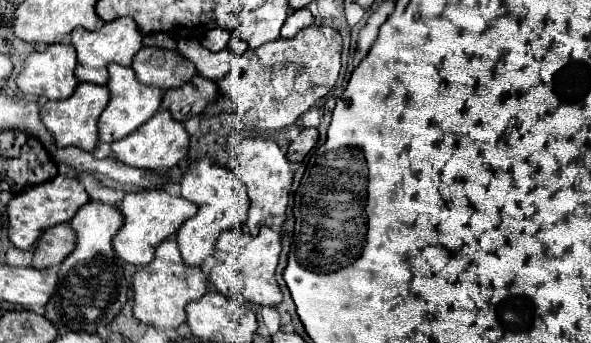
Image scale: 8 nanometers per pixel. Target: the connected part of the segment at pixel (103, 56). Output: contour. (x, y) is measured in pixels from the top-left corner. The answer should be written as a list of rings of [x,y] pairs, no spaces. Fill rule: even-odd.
[[[117,18],[103,28],[89,32],[85,28],[75,28],[71,32],[71,44],[77,50],[77,70],[75,76],[79,82],[91,82],[91,84],[107,84],[107,66],[111,62],[117,62],[121,66],[129,66],[133,56],[143,48],[143,34],[139,32],[133,18]]]

